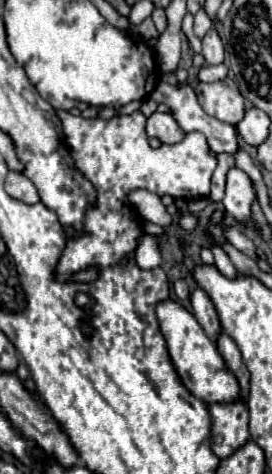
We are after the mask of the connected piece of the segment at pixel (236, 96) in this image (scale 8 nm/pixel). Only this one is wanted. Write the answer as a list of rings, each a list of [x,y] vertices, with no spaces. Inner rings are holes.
[[[231,78],[213,84],[199,82],[195,92],[201,108],[225,124],[237,124],[245,116],[245,100]]]

